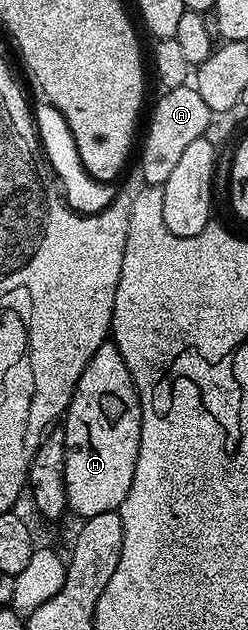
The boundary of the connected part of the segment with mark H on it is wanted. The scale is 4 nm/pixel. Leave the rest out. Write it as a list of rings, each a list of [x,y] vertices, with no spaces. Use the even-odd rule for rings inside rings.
[[[108,341],[101,344],[97,349],[97,353],[93,353],[93,357],[85,365],[85,369],[75,386],[73,397],[67,406],[66,416],[61,423],[61,430],[65,441],[65,497],[67,498],[67,511],[70,514],[79,515],[80,520],[97,517],[97,513],[118,511],[125,501],[125,493],[129,493],[129,485],[133,485],[133,469],[137,465],[137,453],[141,441],[141,405],[139,404],[139,388],[136,387],[133,377],[129,373],[129,369],[125,365],[121,353],[116,349],[114,342]]]

